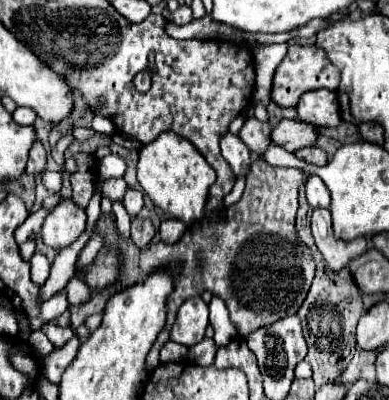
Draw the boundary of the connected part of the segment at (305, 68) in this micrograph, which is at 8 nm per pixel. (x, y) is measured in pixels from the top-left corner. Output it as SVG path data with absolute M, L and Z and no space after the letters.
M291 45L285 59L281 61L281 65L275 71L273 77L273 93L271 93L271 101L275 101L281 107L295 107L299 97L309 91L309 89L337 89L339 85L339 71L337 67L327 59L325 51L317 49L315 45Z

